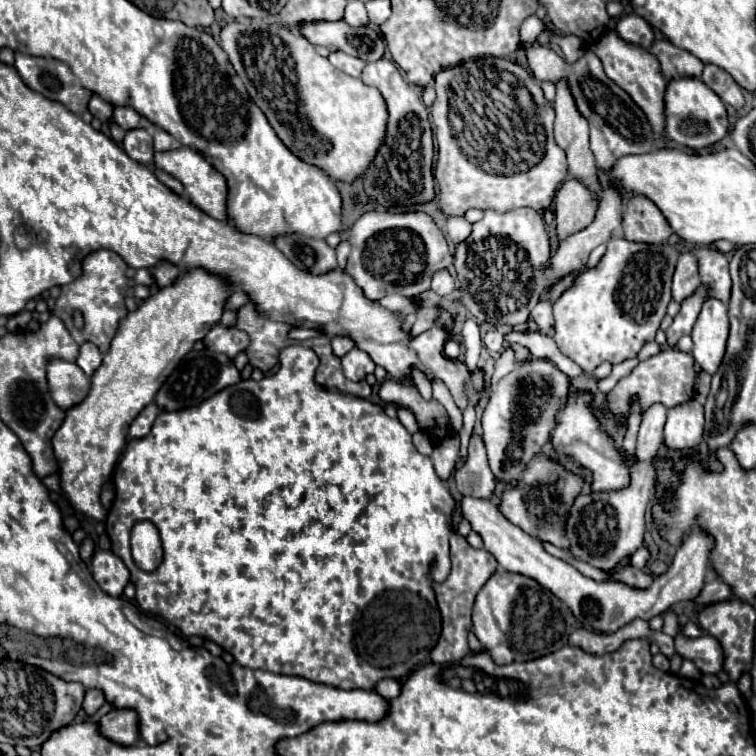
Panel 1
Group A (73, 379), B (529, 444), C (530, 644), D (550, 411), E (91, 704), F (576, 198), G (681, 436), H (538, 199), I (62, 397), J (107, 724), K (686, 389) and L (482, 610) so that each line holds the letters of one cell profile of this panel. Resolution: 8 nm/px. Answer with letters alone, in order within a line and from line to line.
A I
B D
C L
E
F
G
H
J
K

